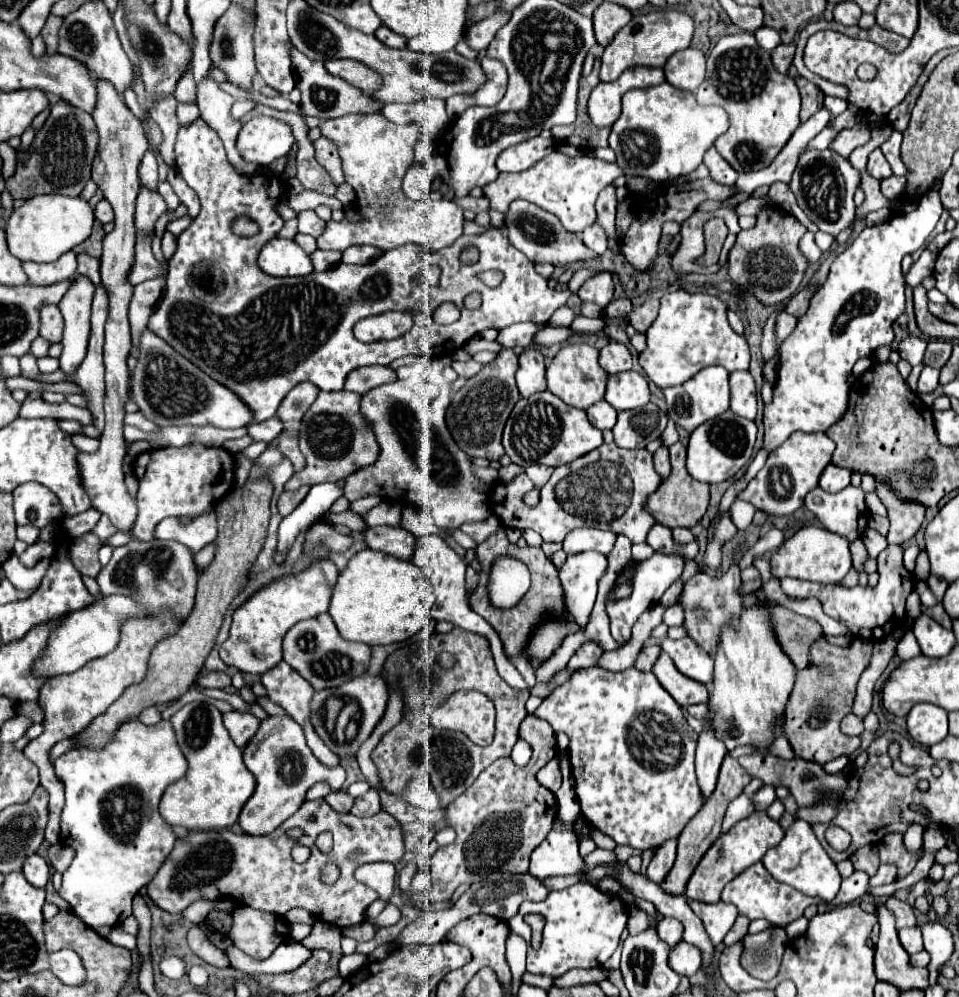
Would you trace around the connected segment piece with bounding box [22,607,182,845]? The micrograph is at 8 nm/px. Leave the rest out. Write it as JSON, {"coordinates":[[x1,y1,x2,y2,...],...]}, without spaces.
{"coordinates":[[168,607,160,609,160,613,156,617,146,617,146,619,130,619,122,625,122,635,120,635,120,643,118,647,100,657,100,659,92,659,88,661,88,665,80,667,76,673,68,673,68,675,60,675,54,679,48,679,40,691,40,707,44,711,44,721,42,721,42,735,32,739,22,753,38,765,40,769,40,777,42,777,42,787,48,791,50,795,50,803,48,803,48,825,46,825,46,839,50,845,58,843,58,833,60,833,60,813,65,804,64,784,58,781,58,777,54,775,52,765,48,763,48,751,56,741,68,739,76,733,80,733,94,717,98,717,100,713,104,713,122,693,128,685,140,683,146,675,146,665,148,665,148,657,150,651,154,649,154,645,158,641,162,641,164,637,174,635,180,629,182,621,176,617,176,613]]}

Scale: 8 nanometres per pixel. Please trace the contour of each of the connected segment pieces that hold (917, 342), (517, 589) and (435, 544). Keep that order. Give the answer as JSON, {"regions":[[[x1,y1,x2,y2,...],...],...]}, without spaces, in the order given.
{"regions":[[[910,335,910,337,902,339,898,351,900,351,900,357,902,357,902,359,906,359,912,367,916,367,916,365,920,365,922,359,924,359,926,339,924,339,924,337,914,337,914,335]],[[496,557,488,577,488,599,498,609,512,609,530,587,530,572,514,557]],[[424,535,424,537,418,537,418,545,416,545,416,551,414,551,414,557,412,561,428,573,430,581,434,583,434,589,436,589,436,603,432,607,432,617,436,621,448,621,464,631,472,631,472,633,480,633,482,637,486,637,486,641,490,643,490,649,492,649,492,655,496,659,496,667,500,671,500,677,514,689,526,689,526,683,524,679,520,677,520,673,516,671,516,667,508,661,508,657,504,655,504,649,502,649,502,641,498,637,498,633,494,631,494,627,484,621,484,617,480,617,478,613,474,613,466,601,466,585,464,585,464,571,466,571,466,563,464,559,452,549,448,547,448,543,438,537,438,535]]]}

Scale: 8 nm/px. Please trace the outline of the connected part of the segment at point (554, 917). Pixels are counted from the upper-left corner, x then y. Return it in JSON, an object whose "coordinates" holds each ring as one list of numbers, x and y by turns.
{"coordinates":[[576,883,562,891,552,891,542,903,524,903,508,925,530,943,528,925,522,919,526,913,540,913,546,919,542,947,538,951,528,947,526,971,550,977,560,977,574,967,602,967,616,951,628,921,628,905,618,895,602,893,590,883]]}

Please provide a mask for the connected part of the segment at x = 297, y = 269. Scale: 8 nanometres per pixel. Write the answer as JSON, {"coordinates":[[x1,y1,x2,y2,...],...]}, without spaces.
{"coordinates":[[274,237,262,247,258,267,272,277,302,277,314,271,310,257,300,249,300,245,280,237]]}

